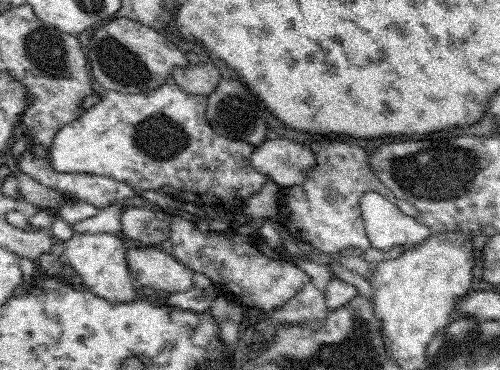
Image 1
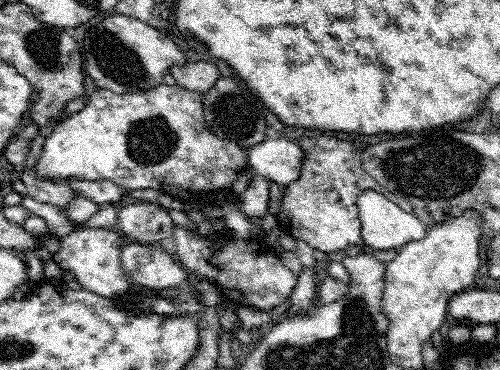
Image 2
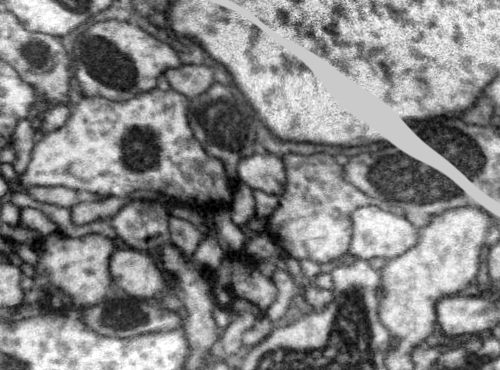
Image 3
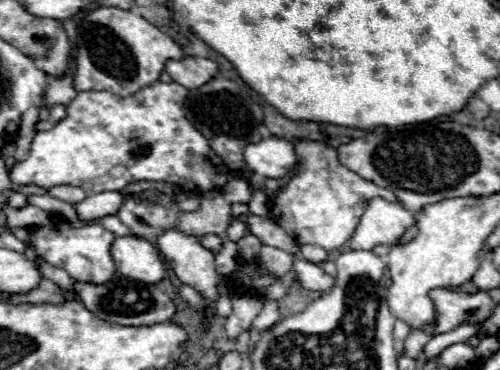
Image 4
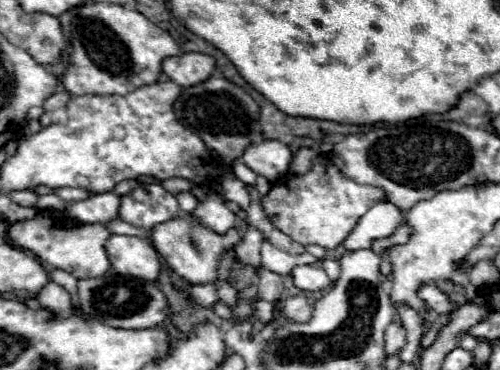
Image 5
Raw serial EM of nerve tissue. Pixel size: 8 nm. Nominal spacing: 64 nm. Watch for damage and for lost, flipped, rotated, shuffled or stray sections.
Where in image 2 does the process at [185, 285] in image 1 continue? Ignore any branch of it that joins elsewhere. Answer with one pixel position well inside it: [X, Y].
[157, 270]

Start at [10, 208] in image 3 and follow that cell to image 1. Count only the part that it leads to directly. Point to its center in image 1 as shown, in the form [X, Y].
[18, 219]

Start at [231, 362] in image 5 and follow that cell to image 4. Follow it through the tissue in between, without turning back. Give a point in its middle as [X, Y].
[230, 364]

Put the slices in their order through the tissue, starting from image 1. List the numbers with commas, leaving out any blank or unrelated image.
1, 2, 3, 4, 5

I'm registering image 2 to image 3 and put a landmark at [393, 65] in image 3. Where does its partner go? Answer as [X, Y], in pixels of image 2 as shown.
[388, 72]

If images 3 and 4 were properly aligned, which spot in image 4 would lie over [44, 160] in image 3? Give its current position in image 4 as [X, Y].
[47, 156]

